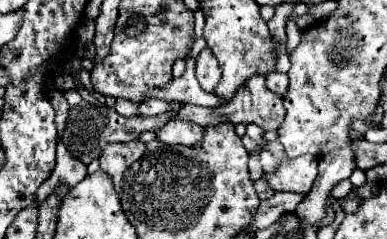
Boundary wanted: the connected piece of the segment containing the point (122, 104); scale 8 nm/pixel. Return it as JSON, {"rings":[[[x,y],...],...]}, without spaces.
{"rings":[[[117,99],[115,111],[119,111],[125,117],[133,117],[133,115],[139,115],[139,105],[129,101],[129,99]]]}

